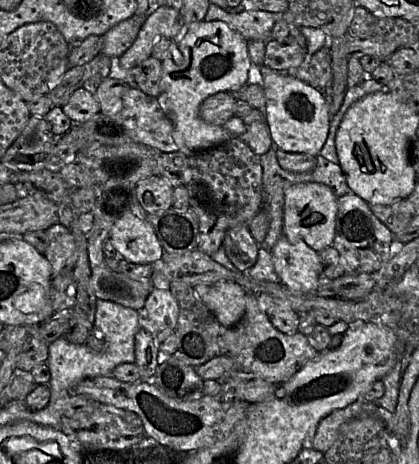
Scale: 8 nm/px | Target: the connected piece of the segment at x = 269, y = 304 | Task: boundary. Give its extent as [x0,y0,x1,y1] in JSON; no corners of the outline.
[257,293,300,335]

